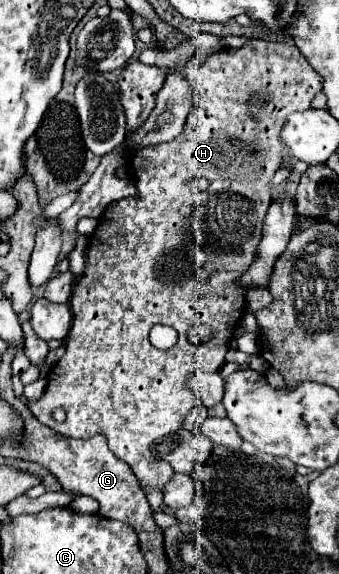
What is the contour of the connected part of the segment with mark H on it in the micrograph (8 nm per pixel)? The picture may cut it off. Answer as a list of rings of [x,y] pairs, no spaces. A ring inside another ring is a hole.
[[[254,39],[254,41],[248,41],[244,47],[240,49],[224,49],[224,53],[214,53],[210,57],[206,57],[204,61],[200,59],[194,59],[190,61],[186,67],[178,69],[178,73],[182,77],[186,77],[192,85],[192,95],[194,95],[194,105],[188,113],[188,121],[184,125],[184,131],[168,141],[168,143],[160,143],[160,145],[148,145],[148,147],[138,147],[134,151],[128,153],[126,157],[126,163],[128,163],[128,169],[130,169],[130,175],[138,187],[138,193],[140,197],[124,197],[124,199],[118,199],[114,203],[110,203],[106,207],[106,211],[102,213],[100,217],[100,223],[96,227],[96,231],[88,237],[88,247],[86,247],[86,267],[84,267],[84,273],[82,277],[76,281],[74,285],[74,291],[72,291],[72,297],[70,297],[70,309],[72,309],[72,327],[70,327],[70,333],[68,333],[68,339],[66,339],[66,353],[64,357],[52,367],[52,371],[48,373],[48,385],[46,385],[46,391],[44,395],[36,401],[36,403],[28,403],[32,415],[46,427],[54,429],[56,433],[60,435],[66,435],[66,437],[94,437],[94,435],[106,435],[108,439],[108,447],[110,451],[126,461],[134,475],[138,477],[138,481],[142,485],[152,485],[156,489],[164,489],[164,483],[172,477],[172,469],[168,463],[152,457],[152,451],[150,451],[150,445],[156,441],[156,437],[164,437],[172,431],[178,431],[180,425],[182,425],[182,419],[188,415],[188,411],[198,403],[198,397],[194,393],[190,393],[186,389],[186,377],[190,373],[196,373],[196,371],[204,371],[204,373],[212,373],[212,371],[218,371],[222,365],[224,365],[224,355],[228,351],[228,341],[230,337],[234,335],[242,315],[244,315],[244,307],[246,307],[246,289],[238,289],[238,277],[242,277],[242,273],[246,273],[246,269],[252,265],[256,253],[258,253],[258,243],[260,243],[260,235],[262,235],[262,221],[266,217],[266,211],[268,211],[268,205],[272,201],[272,191],[270,191],[270,179],[272,175],[276,173],[276,169],[280,167],[282,163],[282,153],[288,153],[286,147],[282,145],[280,141],[280,129],[284,127],[286,123],[286,117],[294,111],[306,111],[310,109],[310,101],[314,99],[314,95],[322,89],[322,77],[310,69],[310,63],[302,57],[302,53],[298,53],[298,47],[294,45],[286,45],[286,43],[274,43],[274,41],[268,41],[268,39]],[[254,97],[260,97],[262,99],[262,111],[258,111],[256,115],[248,111],[248,103],[254,99]],[[196,177],[204,177],[210,187],[208,191],[204,191],[202,197],[192,197],[194,191],[188,187],[188,183]],[[154,323],[164,323],[164,325],[172,325],[176,331],[178,331],[178,343],[168,349],[168,351],[160,351],[160,349],[154,349],[152,343],[148,341],[148,333],[150,329],[154,327]],[[194,323],[208,323],[212,325],[212,329],[216,331],[214,339],[206,345],[192,345],[190,339],[188,339],[188,327],[194,325]],[[56,407],[62,407],[66,411],[66,421],[64,423],[56,423],[50,413],[52,409]]]

